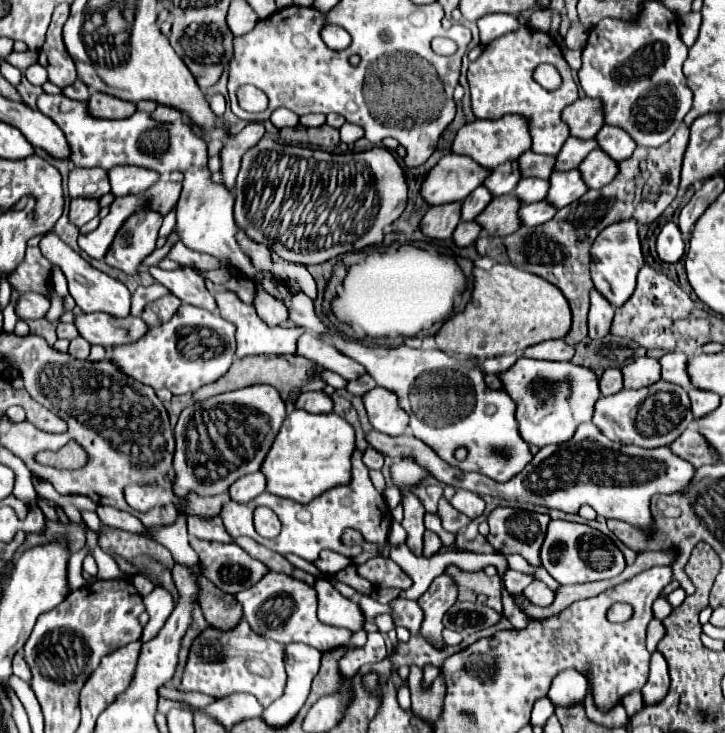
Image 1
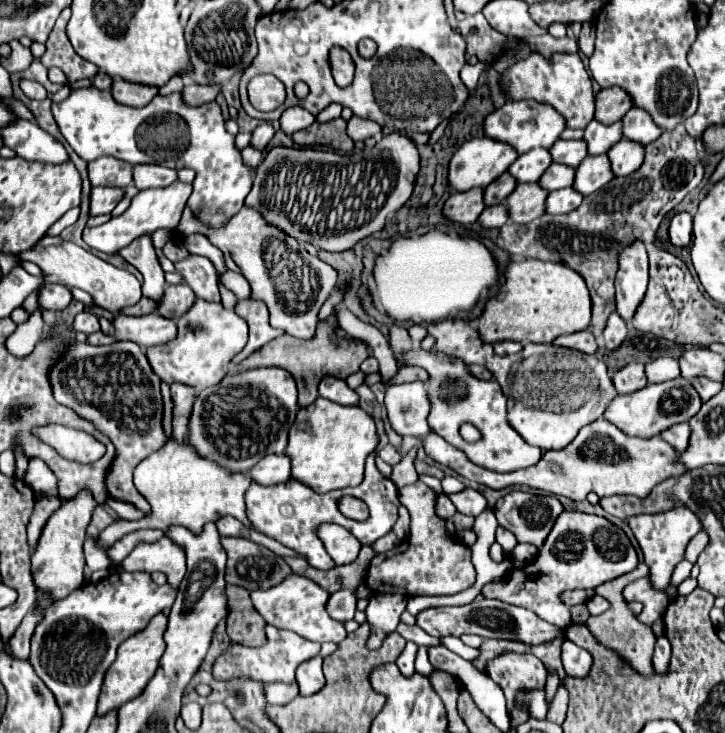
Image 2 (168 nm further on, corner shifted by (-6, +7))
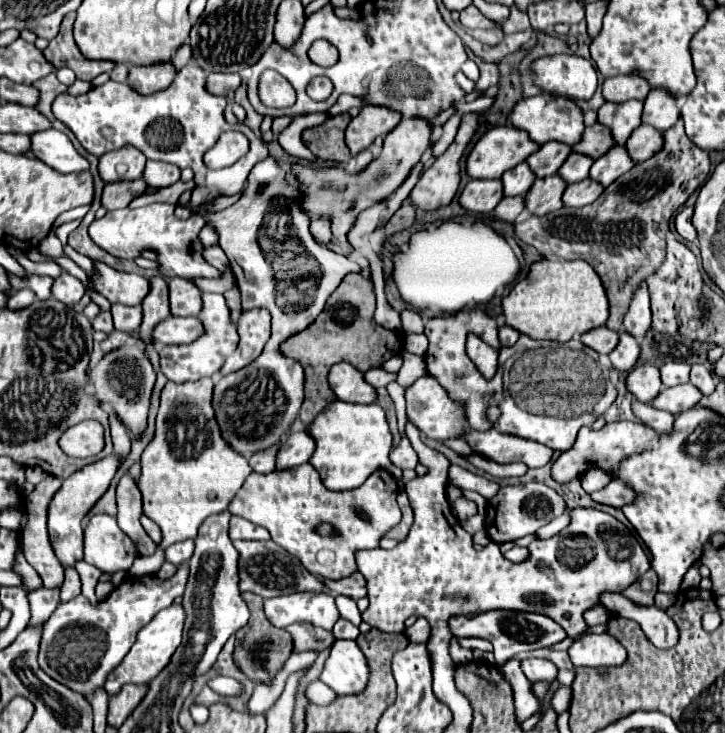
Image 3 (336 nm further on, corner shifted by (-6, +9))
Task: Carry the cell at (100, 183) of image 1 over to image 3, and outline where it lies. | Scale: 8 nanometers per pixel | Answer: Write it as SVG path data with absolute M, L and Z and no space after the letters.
M125 146L121 150L107 152L99 158L99 176L103 182L137 180L141 178L145 162L147 158L139 150Z

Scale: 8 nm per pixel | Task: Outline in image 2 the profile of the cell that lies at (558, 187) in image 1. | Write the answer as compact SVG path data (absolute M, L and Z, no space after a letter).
M603 154L603 156L587 156L577 168L573 188L577 192L581 192L583 196L589 196L591 192L597 192L601 186L605 186L613 178L615 176L611 172L611 162L609 162L607 154Z

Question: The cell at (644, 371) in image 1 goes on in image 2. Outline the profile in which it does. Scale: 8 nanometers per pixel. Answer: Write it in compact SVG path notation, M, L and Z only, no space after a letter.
M657 358L655 362L647 364L647 378L651 384L659 384L659 382L667 382L673 378L679 378L679 362L673 358Z

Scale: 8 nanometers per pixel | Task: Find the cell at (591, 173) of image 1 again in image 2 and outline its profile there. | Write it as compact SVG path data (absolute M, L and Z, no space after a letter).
M619 140L609 152L607 152L615 176L629 176L643 164L645 156L645 144L633 142L633 140Z

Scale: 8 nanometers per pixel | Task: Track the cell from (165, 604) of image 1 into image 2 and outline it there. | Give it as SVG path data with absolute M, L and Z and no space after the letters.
M161 538L157 542L141 542L135 546L135 558L121 562L121 568L129 572L135 570L161 570L167 574L171 586L179 586L185 576L185 552L171 538Z

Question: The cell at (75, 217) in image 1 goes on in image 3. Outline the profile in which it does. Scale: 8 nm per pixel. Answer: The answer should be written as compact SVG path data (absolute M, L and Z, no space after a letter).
M133 180L133 182L113 182L113 184L105 184L103 188L103 196L101 196L101 204L105 210L119 210L119 208L127 208L127 204L139 196L141 192L145 192L147 184L143 180Z

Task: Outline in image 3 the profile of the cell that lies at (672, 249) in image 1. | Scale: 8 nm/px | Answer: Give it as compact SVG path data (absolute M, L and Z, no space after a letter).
M685 206L679 210L679 214L675 216L675 228L679 232L681 238L689 240L689 242L695 242L697 240L697 234L695 234L695 228L691 224L691 216L693 216L693 208Z

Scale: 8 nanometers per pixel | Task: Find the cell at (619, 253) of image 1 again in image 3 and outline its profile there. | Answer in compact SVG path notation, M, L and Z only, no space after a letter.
M641 282L639 288L635 290L629 310L625 314L623 320L623 328L635 336L637 340L641 340L645 336L645 332L649 330L651 324L651 310L649 310L649 292L647 292L647 282Z

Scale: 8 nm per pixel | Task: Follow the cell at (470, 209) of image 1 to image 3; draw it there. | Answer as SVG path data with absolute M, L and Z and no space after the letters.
M521 162L519 166L507 170L501 178L503 182L503 194L505 196L523 196L531 184L535 180L535 174L529 170L529 166L525 162Z

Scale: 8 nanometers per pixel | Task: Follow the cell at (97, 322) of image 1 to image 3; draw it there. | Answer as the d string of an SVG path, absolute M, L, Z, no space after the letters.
M169 316L153 328L153 344L157 348L167 344L189 344L199 338L201 326L197 318L177 318Z

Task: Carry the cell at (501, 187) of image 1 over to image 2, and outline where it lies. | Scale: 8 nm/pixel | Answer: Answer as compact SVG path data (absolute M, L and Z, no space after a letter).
M545 148L529 150L527 154L521 154L511 166L509 174L517 178L517 182L539 182L539 176L551 166L551 154Z

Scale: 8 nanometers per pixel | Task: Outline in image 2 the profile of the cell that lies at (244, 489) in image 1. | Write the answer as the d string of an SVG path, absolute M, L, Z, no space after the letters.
M275 454L275 456L265 456L251 468L251 478L263 486L271 484L281 484L291 476L291 458L287 454Z

